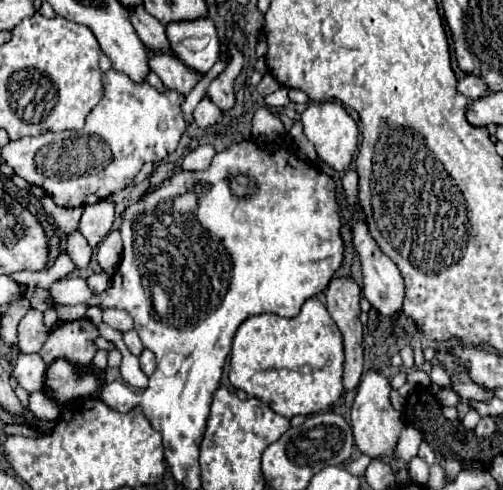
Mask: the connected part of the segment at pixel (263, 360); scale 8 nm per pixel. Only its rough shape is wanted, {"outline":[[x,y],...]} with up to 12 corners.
{"outline":[[318,298],[244,320],[230,384],[292,418],[342,394],[342,334]]}

